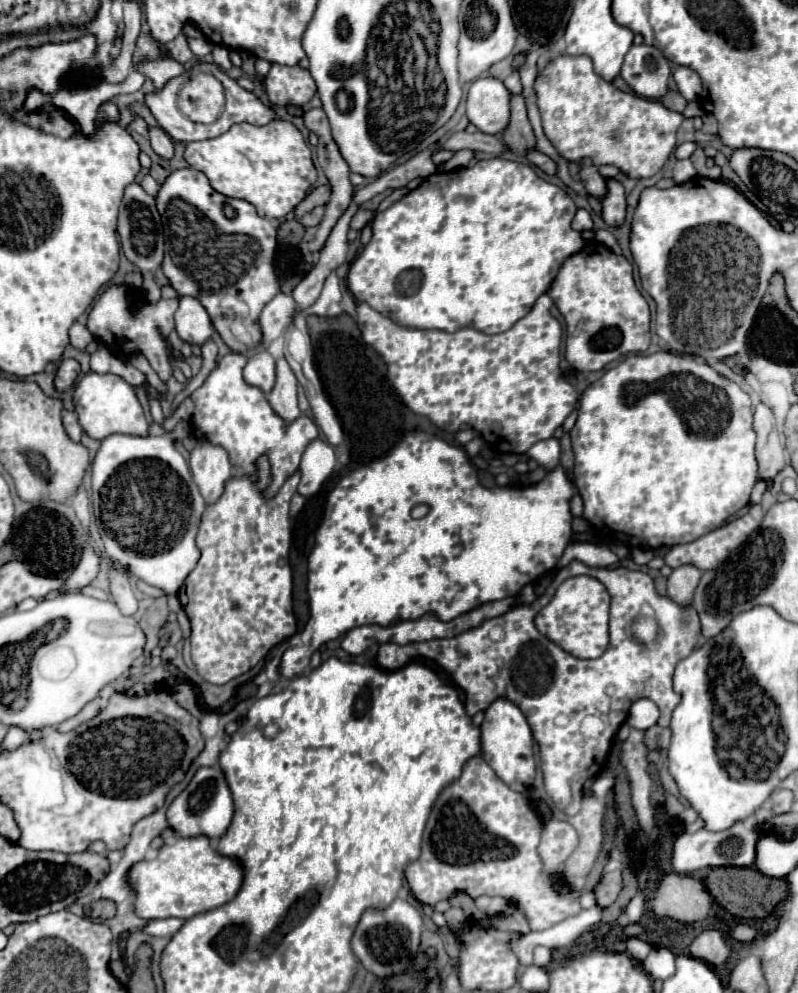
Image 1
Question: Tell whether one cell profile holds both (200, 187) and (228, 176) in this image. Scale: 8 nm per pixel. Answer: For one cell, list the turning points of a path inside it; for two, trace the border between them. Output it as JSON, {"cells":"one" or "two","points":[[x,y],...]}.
{"cells":"two","points":[[189,166],[197,169],[197,171],[202,171],[211,182],[211,187],[221,193],[221,195],[242,199],[255,206]]}

